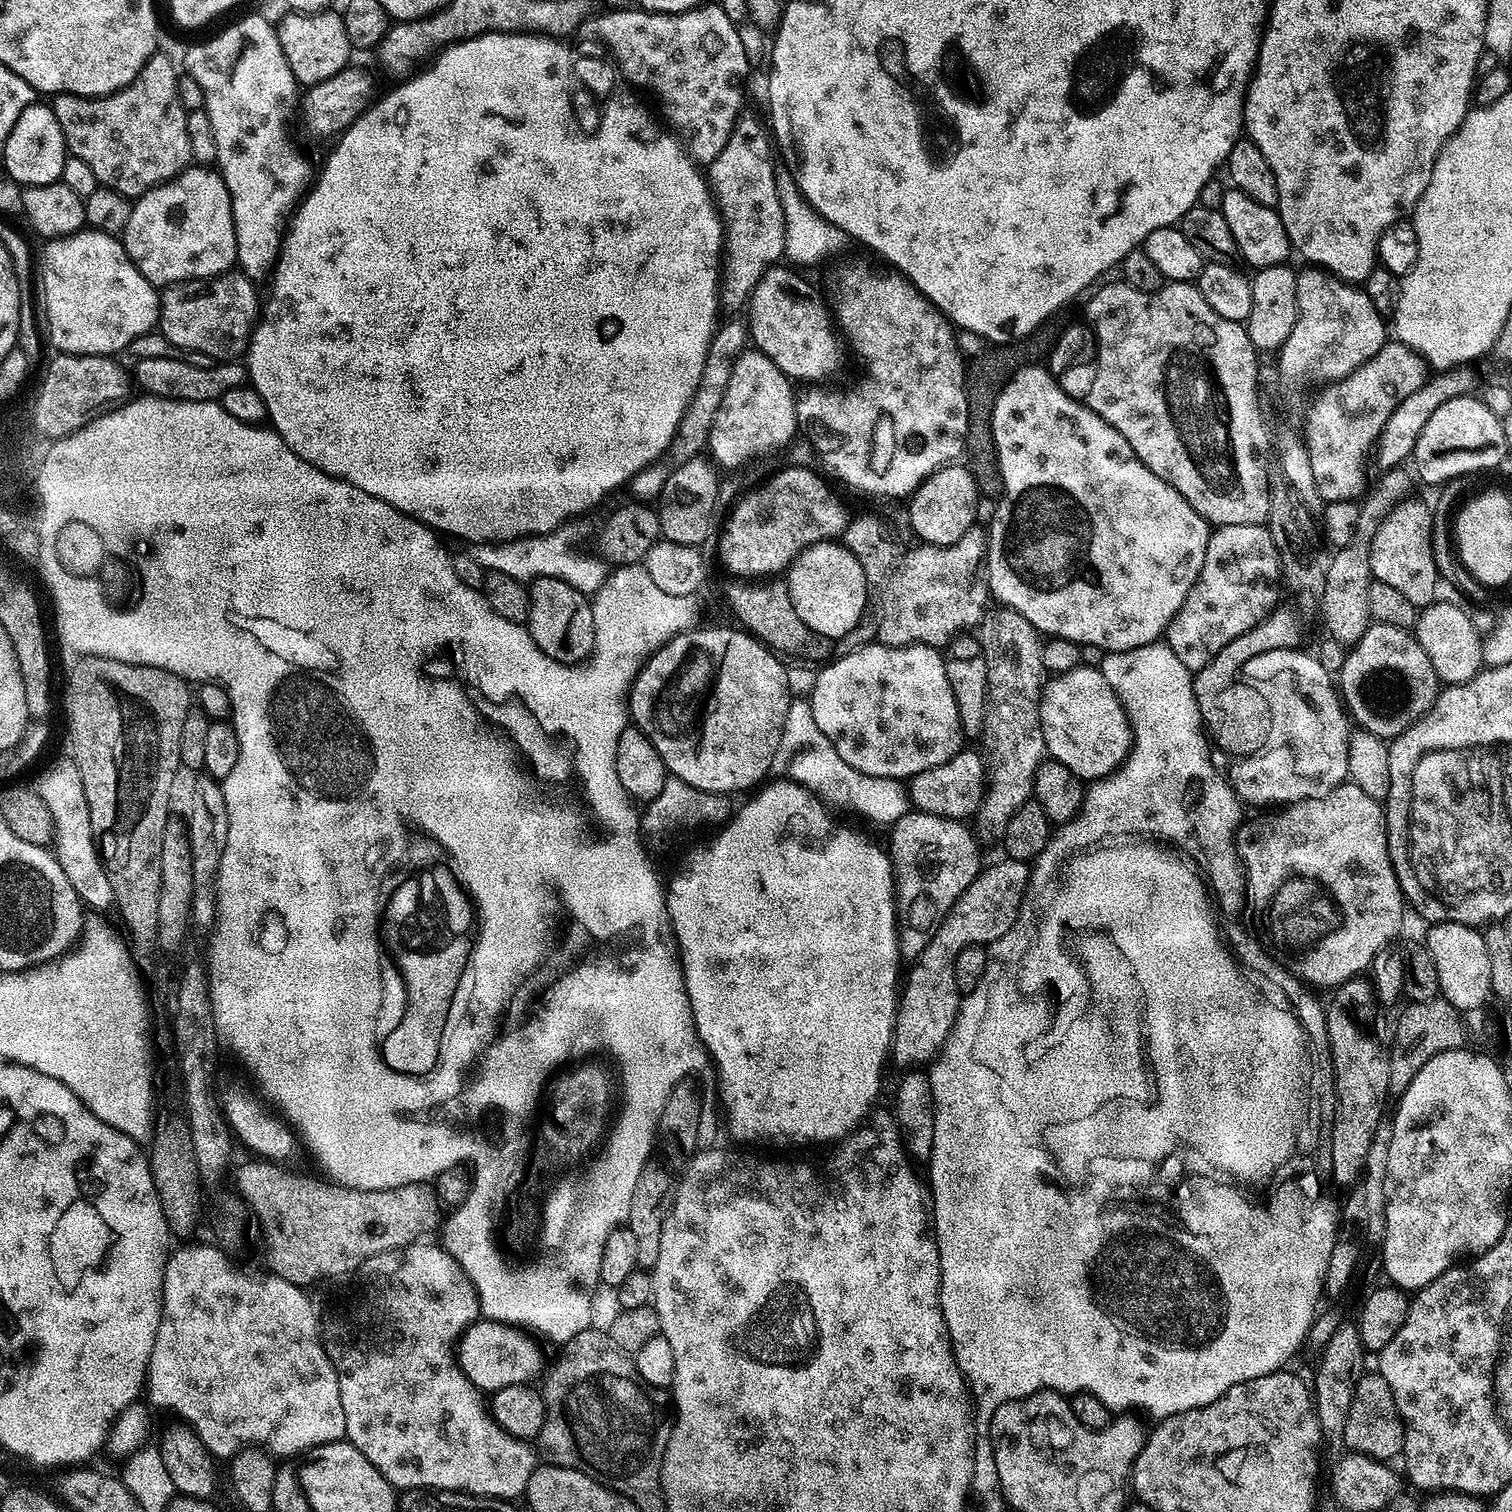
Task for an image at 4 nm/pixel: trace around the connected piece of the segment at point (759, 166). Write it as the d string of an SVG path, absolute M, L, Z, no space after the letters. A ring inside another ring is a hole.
M741 111L726 146L722 146L722 154L718 154L706 168L726 223L726 279L722 284L725 309L743 309L762 274L785 259L786 218L776 181L778 169L772 161L774 140L769 125L748 111Z

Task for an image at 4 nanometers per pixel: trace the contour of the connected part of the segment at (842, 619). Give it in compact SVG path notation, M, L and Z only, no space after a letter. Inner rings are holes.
M840 542L811 544L805 548L788 565L786 583L798 618L829 642L835 642L839 636L848 638L868 606L866 575L851 550Z

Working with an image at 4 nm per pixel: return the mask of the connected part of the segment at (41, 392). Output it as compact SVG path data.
M56 354L53 357L40 380L30 419L31 427L49 436L48 440L52 442L79 430L94 414L109 406L119 405L128 396L124 372L115 364L117 361L113 357L67 354Z

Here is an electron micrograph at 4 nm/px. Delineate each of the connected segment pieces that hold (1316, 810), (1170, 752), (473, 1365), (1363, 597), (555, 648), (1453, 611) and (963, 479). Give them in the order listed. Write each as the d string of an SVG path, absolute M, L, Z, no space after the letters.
M1345 782L1322 798L1287 805L1286 810L1274 815L1274 820L1276 832L1288 832L1276 852L1288 856L1288 860L1280 860L1280 864L1284 864L1284 872L1288 872L1286 878L1292 880L1280 884L1280 892L1268 894L1254 906L1269 929L1267 951L1289 975L1303 983L1336 990L1369 971L1375 955L1393 943L1404 920L1406 901L1390 862L1385 809L1381 801L1370 797L1358 785Z
M1164 642L1138 646L1125 652L1107 653L1100 671L1104 673L1106 682L1110 682L1128 712L1128 720L1132 724L1132 750L1128 753L1128 759L1111 775L1102 780L1091 781L1087 785L1079 814L1070 823L1059 825L1049 835L1042 854L1036 856L1032 862L1031 877L1036 881L1043 876L1058 875L1062 866L1067 867L1072 862L1068 857L1072 848L1080 848L1080 844L1092 844L1092 840L1100 840L1104 832L1150 830L1150 834L1157 838L1164 835L1176 840L1179 836L1188 836L1189 842L1196 844L1197 850L1204 855L1204 860L1208 863L1207 879L1211 887L1218 890L1219 899L1243 901L1244 878L1234 851L1234 833L1242 820L1242 801L1228 783L1225 773L1219 772L1208 757L1209 745L1197 716L1192 689L1193 673L1189 672L1186 666L1182 666L1182 662L1178 662L1174 650L1170 650Z
M480 1318L460 1333L454 1348L456 1362L466 1374L466 1378L470 1378L473 1386L484 1394L497 1392L506 1386L526 1384L535 1381L535 1376L537 1375L537 1379L542 1372L540 1348L531 1338L533 1339L531 1335L511 1324Z
M1352 538L1346 546L1337 549L1328 562L1327 576L1320 593L1320 610L1325 628L1346 646L1356 644L1372 623L1369 614L1369 586L1374 579L1370 566L1372 546L1370 540L1360 544L1360 540Z
M558 578L531 581L528 588L530 614L527 630L534 642L550 658L563 664L583 664L596 651L596 627L591 599Z
M1442 600L1427 605L1417 615L1414 635L1422 650L1426 650L1426 658L1430 658L1430 666L1434 666L1440 681L1445 685L1469 684L1485 667L1482 634L1474 630L1474 622L1470 622L1463 607Z
M953 462L940 468L912 493L908 504L908 524L917 541L938 546L950 546L977 523L976 503L982 497L970 470L963 463Z

